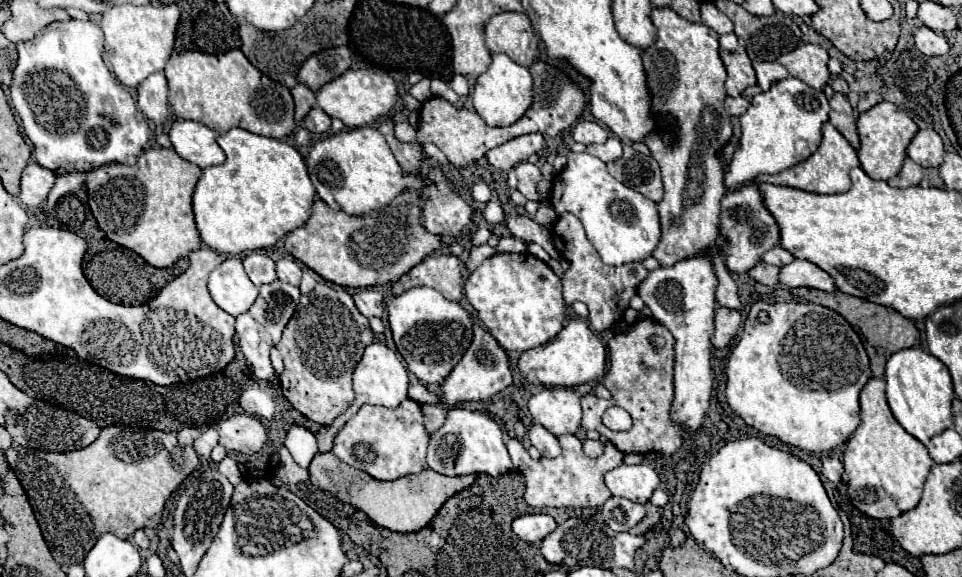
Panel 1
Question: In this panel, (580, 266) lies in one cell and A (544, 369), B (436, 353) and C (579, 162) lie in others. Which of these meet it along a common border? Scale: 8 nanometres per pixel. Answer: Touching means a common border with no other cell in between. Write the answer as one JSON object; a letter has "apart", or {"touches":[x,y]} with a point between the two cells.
{"A":{"touches":[590,327]},"B":"apart","C":{"touches":[593,244]}}

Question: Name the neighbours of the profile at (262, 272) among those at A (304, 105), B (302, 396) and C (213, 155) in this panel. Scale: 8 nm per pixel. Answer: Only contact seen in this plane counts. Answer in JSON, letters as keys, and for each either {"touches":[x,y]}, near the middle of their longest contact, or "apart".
{"A":"apart","B":"apart","C":"apart"}

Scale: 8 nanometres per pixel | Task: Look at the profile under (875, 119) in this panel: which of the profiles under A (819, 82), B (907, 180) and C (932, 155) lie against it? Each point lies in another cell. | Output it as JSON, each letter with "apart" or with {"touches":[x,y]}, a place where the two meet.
{"A":"apart","B":{"touches":[899,170]},"C":{"touches":[910,141]}}

